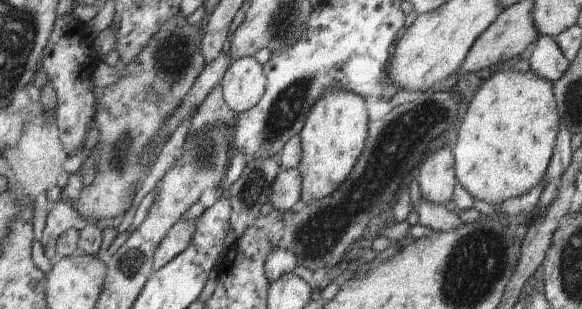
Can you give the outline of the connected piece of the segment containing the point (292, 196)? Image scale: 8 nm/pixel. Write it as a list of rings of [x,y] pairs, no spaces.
[[[298,168],[282,171],[271,186],[270,202],[279,212],[290,212],[301,204],[302,179]]]

